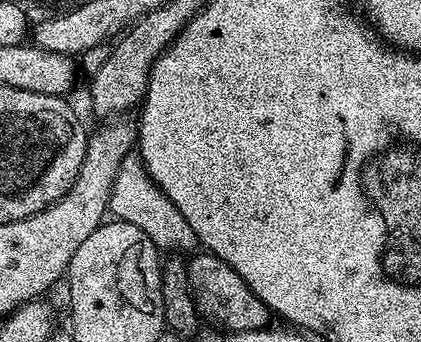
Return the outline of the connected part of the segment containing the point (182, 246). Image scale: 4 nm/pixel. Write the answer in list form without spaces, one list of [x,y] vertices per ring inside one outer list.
[[[135,152],[128,153],[126,159],[122,159],[122,167],[118,167],[118,175],[114,179],[114,187],[110,191],[110,199],[108,200],[108,213],[115,220],[125,221],[138,227],[138,231],[142,235],[146,235],[148,240],[161,251],[172,249],[168,251],[176,255],[188,255],[197,248],[198,242],[190,223],[186,223],[182,211],[178,211],[178,207],[174,207],[174,203],[170,203],[170,199],[154,183],[154,179],[146,171],[143,159]]]

